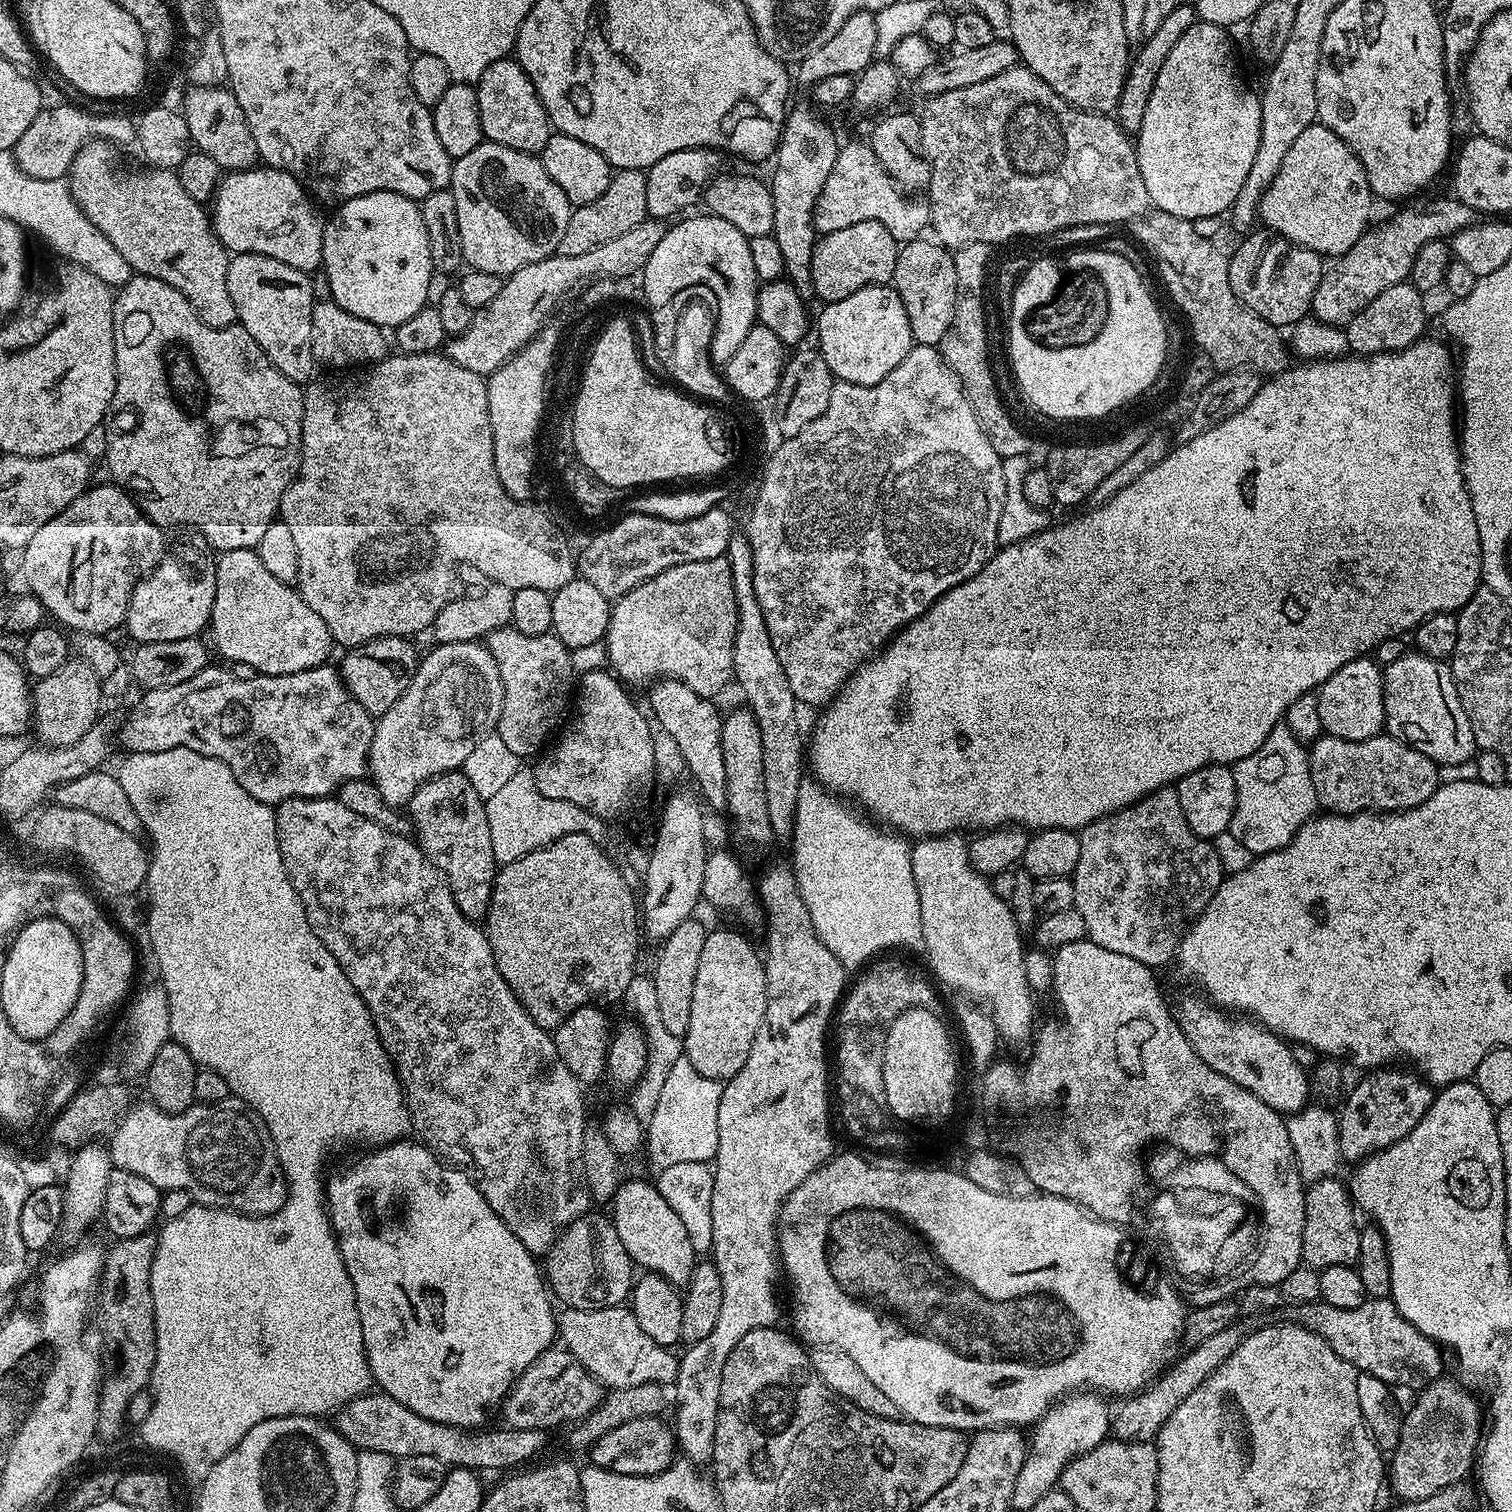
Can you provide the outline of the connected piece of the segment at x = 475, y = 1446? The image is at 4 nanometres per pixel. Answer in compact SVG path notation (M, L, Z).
M369 1390L363 1396L355 1396L353 1400L337 1408L334 1426L358 1450L382 1450L382 1454L390 1454L394 1458L438 1458L438 1462L449 1469L485 1468L488 1472L501 1471L500 1473L525 1465L528 1462L526 1460L543 1450L549 1436L543 1428L518 1430L499 1426L500 1428L489 1427L487 1430L469 1430L446 1426L442 1422L430 1422L430 1418L414 1414L414 1410L402 1406L402 1402L379 1390Z

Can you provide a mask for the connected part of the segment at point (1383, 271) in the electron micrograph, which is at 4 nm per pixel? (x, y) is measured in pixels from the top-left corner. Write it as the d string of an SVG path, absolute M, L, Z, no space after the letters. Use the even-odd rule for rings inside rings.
M1449 198L1432 200L1421 208L1406 208L1382 221L1377 228L1376 225L1369 227L1364 236L1333 263L1336 265L1325 271L1318 290L1314 290L1311 315L1327 324L1347 326L1370 301L1382 294L1382 290L1390 290L1390 286L1398 286L1411 277L1414 258L1426 242L1457 236L1471 226L1477 216L1470 206Z

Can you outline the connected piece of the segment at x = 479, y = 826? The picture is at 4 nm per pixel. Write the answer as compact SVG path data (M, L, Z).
M463 771L443 773L434 776L421 785L420 789L410 798L406 805L411 827L416 828L414 839L419 844L424 857L434 865L448 884L450 894L454 894L454 902L458 902L458 910L466 914L466 918L480 922L488 915L492 887L496 881L498 865L494 858L494 846L490 843L490 822L484 809L486 800L479 796L470 784L470 779Z

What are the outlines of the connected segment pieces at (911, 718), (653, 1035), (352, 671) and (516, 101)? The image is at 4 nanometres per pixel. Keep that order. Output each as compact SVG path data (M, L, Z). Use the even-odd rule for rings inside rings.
M1421 338L1421 339L1419 339L1419 340L1415 340L1415 342L1414 342L1414 343L1412 343L1412 345L1410 345L1410 347L1409 347L1409 348L1404 348L1404 349L1402 349L1402 350L1401 350L1401 352L1383 352L1383 353L1382 353L1382 354L1378 354L1378 355L1377 355L1377 356L1357 356L1357 355L1355 355L1355 354L1348 354L1348 355L1345 355L1345 356L1344 356L1344 357L1343 357L1343 358L1321 358L1321 359L1319 359L1319 360L1310 360L1310 361L1307 361L1307 362L1300 362L1300 363L1297 363L1297 365L1298 365L1298 366L1297 366L1297 368L1295 368L1295 366L1289 366L1289 367L1287 367L1287 368L1285 368L1285 369L1284 369L1284 371L1282 371L1282 372L1278 372L1278 373L1275 373L1275 375L1273 375L1273 376L1272 376L1272 377L1271 377L1271 378L1268 378L1268 379L1265 379L1265 380L1264 380L1264 381L1263 381L1263 383L1261 383L1261 385L1260 385L1260 389L1259 389L1259 390L1258 390L1258 394L1254 394L1254 398L1250 398L1250 402L1246 402L1246 406L1245 406L1245 407L1244 407L1244 408L1243 408L1243 409L1242 409L1242 410L1238 410L1238 414L1234 414L1234 415L1233 415L1233 416L1231 416L1231 417L1230 417L1230 418L1226 418L1226 419L1225 419L1225 420L1223 420L1223 421L1222 421L1222 422L1218 422L1218 426L1214 426L1214 427L1213 427L1213 428L1211 428L1211 429L1210 429L1210 430L1206 430L1206 431L1205 431L1205 432L1203 432L1203 433L1202 433L1202 434L1198 434L1198 438L1190 438L1190 442L1186 442L1186 443L1185 443L1185 444L1176 444L1176 445L1175 445L1175 447L1173 447L1173 448L1172 448L1172 449L1171 449L1171 450L1170 450L1170 451L1168 451L1168 453L1167 453L1167 454L1166 454L1166 458L1162 458L1162 462L1158 462L1158 466L1154 466L1154 467L1152 467L1152 469L1151 469L1151 470L1146 470L1146 474L1142 474L1142 478L1138 478L1138 479L1137 479L1137 480L1135 480L1135 481L1134 481L1134 482L1130 482L1130 486L1126 486L1126 490L1118 490L1118 494L1114 494L1114 498L1110 498L1110 499L1109 499L1109 500L1108 500L1108 501L1107 501L1107 502L1106 502L1106 503L1105 503L1105 504L1101 504L1101 505L1099 505L1099 506L1092 506L1092 507L1089 507L1089 509L1090 509L1090 510L1089 510L1089 512L1088 512L1088 513L1086 513L1086 514L1085 514L1085 516L1076 516L1076 517L1074 517L1074 518L1073 518L1073 520L1068 520L1068 521L1066 521L1066 522L1065 522L1065 524L1056 524L1056 523L1053 523L1053 524L1052 524L1052 525L1051 525L1051 526L1049 526L1049 527L1047 527L1047 528L1045 528L1045 529L1044 529L1044 531L1043 531L1043 532L1039 532L1039 533L1038 533L1038 534L1034 534L1034 535L1033 535L1033 536L1031 536L1031 537L1030 537L1030 538L1026 538L1026 539L1025 539L1025 540L1023 540L1023 541L1022 541L1022 542L1018 542L1018 543L1017 543L1017 544L1005 544L1005 545L1003 545L1003 547L1001 547L1001 548L1000 548L1000 549L999 549L999 550L997 550L997 551L995 551L995 552L993 552L993 554L992 554L992 557L990 557L990 558L989 558L989 560L988 560L988 561L987 561L987 562L985 562L985 564L984 564L984 568L983 568L983 569L982 569L982 570L978 570L978 574L977 574L977 575L976 575L976 576L975 576L975 577L974 577L974 578L970 578L970 579L969 579L969 580L967 580L967 581L966 581L966 582L962 582L962 583L961 583L961 584L959 584L959 585L958 585L958 586L954 586L954 587L953 587L953 588L951 588L951 590L949 590L949 592L947 592L947 593L946 593L946 594L942 594L942 598L938 598L938 602L934 602L934 603L933 603L933 604L932 604L932 605L930 605L930 607L928 607L928 609L927 609L927 610L926 610L926 614L922 614L922 615L921 615L921 616L919 616L919 618L917 618L917 619L916 619L916 620L911 620L911 622L909 622L909 624L907 624L907 626L905 626L905 628L902 628L902 629L900 629L900 631L899 631L899 632L897 632L897 633L896 633L896 635L895 635L895 636L893 636L893 637L892 637L892 639L891 639L891 640L889 640L889 641L888 641L888 643L887 643L887 644L885 644L885 645L884 645L884 647L883 647L883 649L882 649L882 651L881 651L881 652L880 652L880 653L879 653L879 654L877 654L877 655L875 655L875 656L873 656L873 657L872 657L872 659L871 659L871 660L865 660L865 661L864 661L864 663L863 663L863 664L861 664L861 665L860 665L860 667L859 667L859 668L857 668L857 669L856 669L856 671L855 671L855 672L853 672L853 673L852 673L852 675L851 675L851 676L849 676L849 677L848 677L848 681L847 681L847 682L845 682L845 683L844 683L844 687L843 687L843 688L841 688L841 689L840 689L840 691L839 691L839 692L837 692L837 694L836 694L836 696L835 696L835 698L834 698L834 699L832 699L832 703L831 703L831 704L829 704L829 705L827 705L827 707L825 707L825 708L824 708L824 709L823 709L823 711L821 711L821 712L820 712L820 713L819 713L819 716L820 716L820 715L821 715L821 716L820 716L820 721L818 721L818 722L817 722L817 724L816 724L816 729L814 729L814 730L813 730L813 732L812 732L812 740L811 740L811 736L810 736L810 747L809 747L809 748L808 748L808 749L807 749L807 752L806 752L806 760L807 760L807 763L808 763L808 764L809 764L809 765L810 765L810 772L811 772L811 775L812 775L812 776L813 776L813 777L815 777L815 779L816 779L816 780L817 780L817 781L819 781L819 783L821 783L821 784L823 784L823 785L824 785L824 787L825 787L825 788L827 788L827 789L828 789L828 791L829 791L829 792L834 792L834 793L836 793L836 795L837 795L837 796L839 796L839 797L841 797L841 798L847 798L847 799L848 799L848 800L849 800L849 801L852 801L852 802L855 802L855 803L856 803L856 804L857 804L857 805L859 805L859 807L860 807L860 808L861 808L861 809L863 809L863 811L864 811L864 812L865 812L865 813L867 813L867 815L868 815L868 816L869 816L869 817L871 817L871 819L872 819L872 820L873 820L873 821L876 821L876 822L879 822L879 823L880 823L880 824L881 824L881 825L883 825L883 827L885 827L885 828L887 828L887 829L889 829L889 830L895 830L895 831L896 831L896 832L897 832L897 833L900 833L900 834L903 834L903 835L904 835L904 836L905 836L905 837L908 837L908 838L923 838L923 837L926 837L926 836L946 836L946 835L949 835L949 834L956 834L956 833L959 833L959 832L960 832L960 831L961 831L961 830L964 830L964 829L960 829L960 828L976 828L976 829L972 829L972 830L987 830L987 829L989 829L989 828L1003 828L1003 827L1005 827L1005 825L1008 825L1008 826L1019 826L1019 827L1021 827L1021 828L1023 828L1023 829L1025 829L1025 830L1039 830L1039 829L1042 829L1042 828L1071 828L1071 829L1073 829L1073 830L1079 830L1079 829L1081 829L1081 828L1084 828L1084 827L1085 827L1085 826L1086 826L1086 825L1088 825L1088 824L1089 824L1089 823L1090 823L1090 822L1094 822L1094 821L1095 821L1095 820L1096 820L1096 819L1098 819L1098 817L1100 817L1100 816L1108 816L1108 815L1110 815L1110 813L1111 813L1111 812L1117 812L1117 811L1118 811L1118 810L1120 810L1120 809L1122 809L1122 808L1125 808L1125 807L1126 807L1126 806L1130 806L1130 805L1131 805L1131 804L1133 804L1133 803L1134 803L1134 802L1136 802L1136 801L1138 801L1138 800L1143 800L1143 799L1144 799L1144 797L1145 797L1145 796L1149 796L1149 795L1150 795L1150 793L1151 793L1151 792L1156 792L1156 791L1157 791L1157 790L1158 790L1158 789L1159 789L1159 788L1166 788L1166 787L1169 787L1169 786L1172 786L1172 785L1175 785L1175 784L1176 784L1176 783L1177 783L1177 782L1179 782L1179 781L1180 781L1180 780L1181 780L1181 779L1182 779L1182 777L1183 777L1183 776L1185 776L1185 775L1186 775L1186 774L1190 774L1190 773L1191 773L1191 772L1193 772L1193 771L1194 771L1194 770L1198 770L1198 769L1199 769L1199 768L1201 768L1201 767L1202 767L1202 766L1210 766L1210 765L1211 765L1211 764L1226 764L1226 765L1229 765L1229 766L1231 766L1231 765L1233 765L1233 764L1236 764L1236 763L1238 763L1238 761L1240 761L1240 760L1241 760L1241 759L1242 759L1242 758L1247 758L1247 757L1248 757L1248 756L1249 756L1249 755L1250 755L1250 754L1254 754L1254 750L1258 750L1258 746L1262 746L1262 742L1266 742L1266 734L1270 734L1270 730L1274 730L1274 726L1275 726L1275 725L1276 725L1276 724L1279 724L1279 723L1281 723L1281 721L1283 721L1283 718L1284 718L1284 715L1285 715L1285 714L1286 714L1286 710L1287 710L1287 709L1288 709L1288 707L1289 707L1289 706L1290 706L1290 702L1294 702L1294 698L1302 698L1302 694L1306 694L1306 693L1307 693L1307 692L1316 692L1316 691L1317 691L1317 689L1319 689L1319 686L1320 686L1320 684L1321 684L1321 683L1322 683L1322 682L1326 682L1326 678L1330 678L1330 674L1334 674L1334 670L1342 670L1342 666L1346 666L1346 662L1350 662L1350 661L1351 661L1351 660L1356 660L1356 659L1357 659L1357 658L1358 658L1358 657L1360 657L1360 656L1363 656L1363 655L1365 655L1365 654L1368 654L1368 653L1371 653L1371 652L1372 652L1372 651L1373 651L1373 650L1374 650L1374 649L1375 649L1375 648L1376 648L1376 647L1377 647L1377 646L1378 646L1378 642L1382 642L1382 641L1383 641L1383 640L1385 640L1385 639L1386 639L1386 638L1394 638L1394 637L1395 637L1395 636L1404 636L1404 635L1405 635L1405 634L1408 634L1408 633L1411 633L1411 632L1412 632L1412 631L1413 631L1413 630L1415 630L1415 629L1416 629L1416 627L1418 627L1418 626L1419 626L1419 624L1421 624L1421 622L1423 622L1423 620L1425 620L1425 618L1426 618L1426 617L1428 617L1428 616L1429 616L1429 615L1430 615L1430 614L1438 614L1438 613L1439 613L1439 612L1455 612L1455 613L1459 613L1459 610L1460 610L1460 608L1461 608L1461 607L1462 607L1462 606L1466 606L1466 602L1470 602L1470 598L1471 598L1471 597L1472 597L1472 596L1473 596L1473 594L1474 594L1474 593L1476 593L1476 589L1477 589L1477 588L1479 588L1479 587L1481 587L1481 584L1482 584L1482 546L1481 546L1481 545L1480 545L1480 543L1479 543L1479 542L1478 542L1478 522L1474 522L1474 506L1470 506L1470 494L1469 494L1469 493L1468 493L1468 491L1467 491L1467 490L1466 490L1466 482L1465 482L1465 481L1464 481L1464 475L1462 475L1462 473L1461 473L1461 472L1460 472L1460 442L1459 442L1459 439L1458 439L1458 400L1457 400L1457 397L1456 397L1456 396L1455 396L1455 395L1454 395L1454 356L1453 356L1453 353L1452 353L1452 356L1451 356L1451 354L1450 354L1450 353L1448 353L1448 348L1449 348L1449 345L1448 345L1448 344L1447 344L1447 343L1445 343L1445 341L1444 341L1444 340L1443 340L1443 339L1440 339L1440 340L1441 340L1441 341L1440 341L1440 340L1428 340L1428 339L1429 339L1429 338Z
M634 974L629 985L626 986L622 1004L623 1007L626 1006L628 1011L635 1014L633 1017L643 1028L644 1036L647 1038L647 1062L644 1072L628 1094L630 1095L628 1107L634 1110L637 1118L647 1122L651 1118L654 1108L656 1108L665 1076L670 1072L676 1060L683 1057L683 1039L672 1034L666 1026L663 1026L662 1018L659 1015L658 992L654 987L651 975L640 976L640 974Z
M379 636L343 653L344 661L338 664L341 681L371 717L379 718L386 714L414 678L418 653L412 643L407 636Z
M505 58L486 66L486 70L482 70L482 78L476 81L474 87L478 94L478 118L482 122L485 141L510 146L510 150L522 150L533 154L542 151L554 129L548 123L548 115L538 98L534 82L530 82L526 70L522 70L515 58Z

